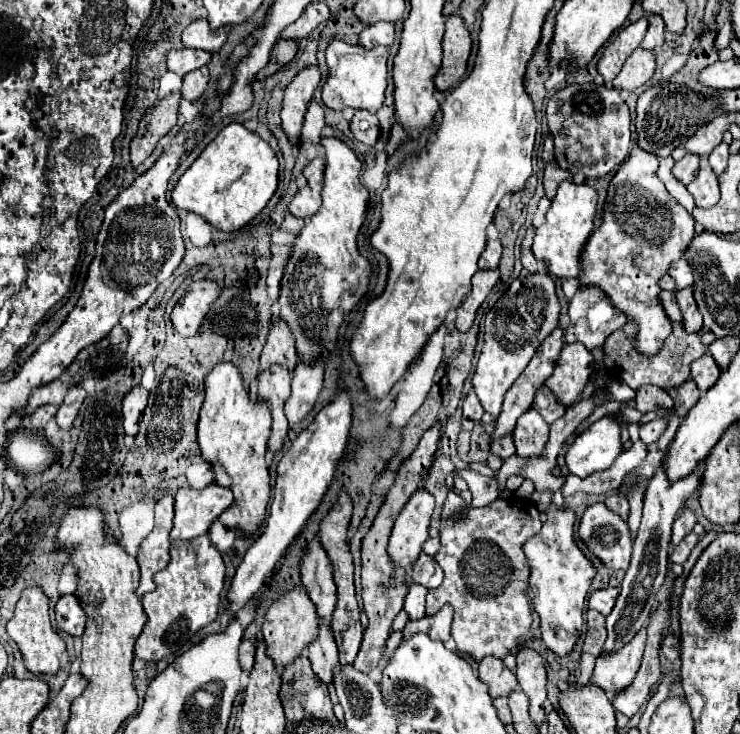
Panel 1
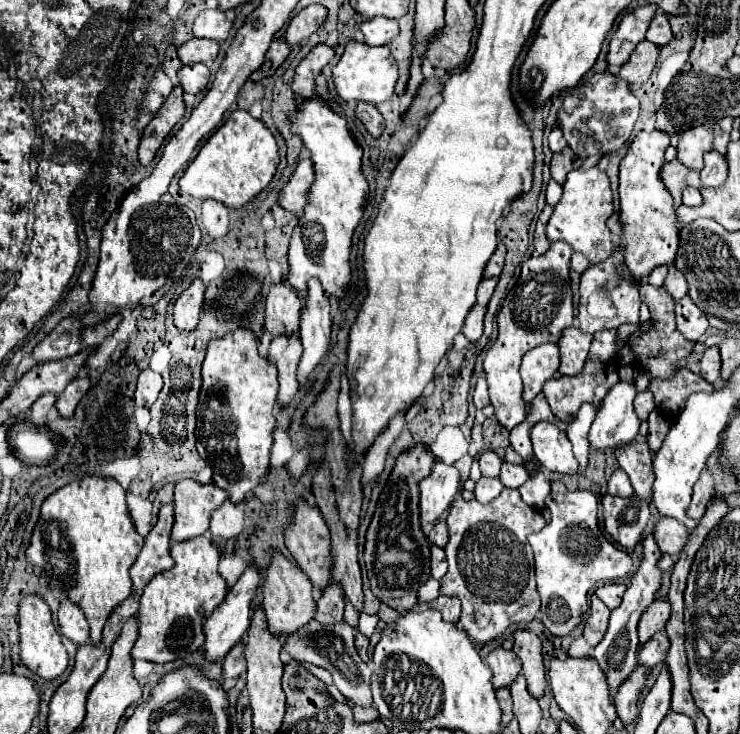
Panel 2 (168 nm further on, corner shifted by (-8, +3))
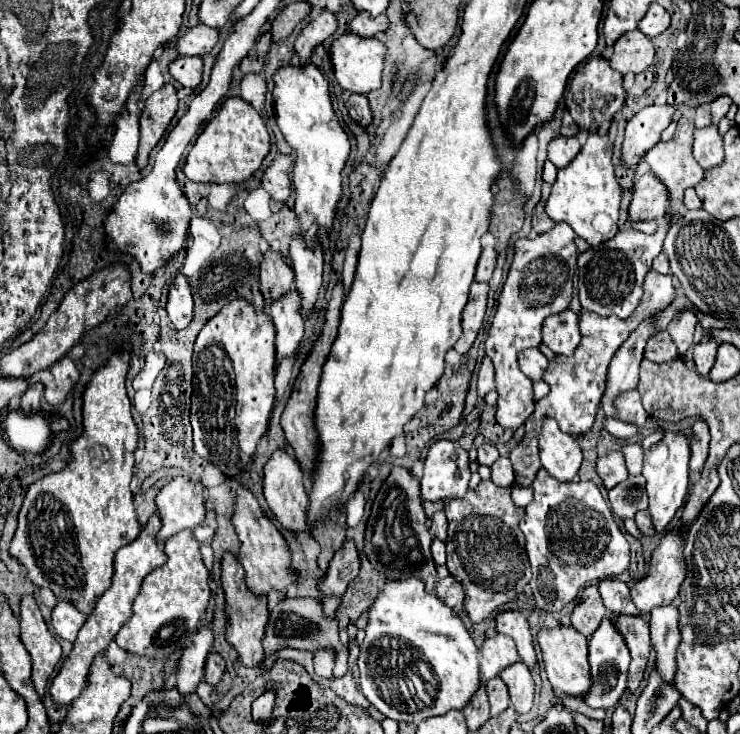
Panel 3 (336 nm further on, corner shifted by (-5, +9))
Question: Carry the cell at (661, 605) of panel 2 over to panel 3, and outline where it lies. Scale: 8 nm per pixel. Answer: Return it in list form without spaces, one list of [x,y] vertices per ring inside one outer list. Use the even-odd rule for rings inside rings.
[[[679,528],[671,530],[663,540],[661,544],[655,548],[653,552],[653,558],[651,558],[651,566],[649,566],[649,572],[643,580],[639,580],[633,588],[631,588],[631,598],[637,606],[637,610],[641,614],[649,614],[653,608],[657,606],[667,606],[667,604],[673,604],[673,600],[677,598],[677,592],[679,592],[679,586],[681,582],[685,580],[685,558],[683,558],[683,536],[679,532]]]

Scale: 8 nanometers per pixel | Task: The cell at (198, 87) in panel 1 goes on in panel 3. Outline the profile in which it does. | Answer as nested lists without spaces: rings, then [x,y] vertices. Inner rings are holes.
[[[179,56],[169,64],[169,74],[183,86],[197,88],[201,84],[203,60],[199,56]]]

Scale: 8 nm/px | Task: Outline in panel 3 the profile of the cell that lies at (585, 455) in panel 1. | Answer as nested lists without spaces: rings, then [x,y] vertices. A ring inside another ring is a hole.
[[[651,318],[629,336],[629,340],[621,346],[621,350],[613,356],[609,370],[607,370],[607,386],[603,394],[603,410],[607,418],[617,418],[615,398],[621,392],[635,390],[639,384],[639,364],[643,360],[643,348],[647,340],[653,336]]]

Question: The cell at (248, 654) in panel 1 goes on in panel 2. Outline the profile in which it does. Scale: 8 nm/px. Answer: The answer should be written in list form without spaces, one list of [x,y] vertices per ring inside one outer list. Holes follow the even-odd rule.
[[[236,644],[228,656],[222,660],[222,678],[238,678],[246,672],[246,660],[244,660],[244,646]]]

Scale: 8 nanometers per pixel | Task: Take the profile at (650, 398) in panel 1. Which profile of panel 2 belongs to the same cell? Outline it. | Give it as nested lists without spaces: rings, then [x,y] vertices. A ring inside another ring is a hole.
[[[648,390],[638,392],[638,396],[634,398],[634,410],[636,410],[638,418],[640,418],[640,420],[646,420],[648,414],[650,414],[654,408],[656,408],[656,406],[654,406],[654,396],[652,396],[652,392],[648,392]]]

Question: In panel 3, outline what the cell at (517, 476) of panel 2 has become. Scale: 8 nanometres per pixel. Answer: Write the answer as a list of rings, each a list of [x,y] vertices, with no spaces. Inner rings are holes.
[[[501,456],[493,466],[491,466],[491,480],[497,484],[497,486],[513,486],[515,484],[515,472],[513,472],[513,466],[511,466],[511,460]]]

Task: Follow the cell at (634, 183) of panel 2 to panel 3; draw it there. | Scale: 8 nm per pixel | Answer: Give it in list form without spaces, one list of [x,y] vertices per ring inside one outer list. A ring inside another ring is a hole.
[[[669,104],[647,106],[629,120],[621,148],[625,168],[635,168],[637,160],[641,160],[645,152],[649,152],[649,148],[661,140],[661,132],[671,124],[673,112],[675,108]]]

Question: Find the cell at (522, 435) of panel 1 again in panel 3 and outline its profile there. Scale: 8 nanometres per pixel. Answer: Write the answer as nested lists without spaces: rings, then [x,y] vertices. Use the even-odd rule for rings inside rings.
[[[545,418],[539,436],[541,466],[557,480],[569,482],[577,476],[581,466],[581,448],[573,436],[565,434],[553,418]]]

